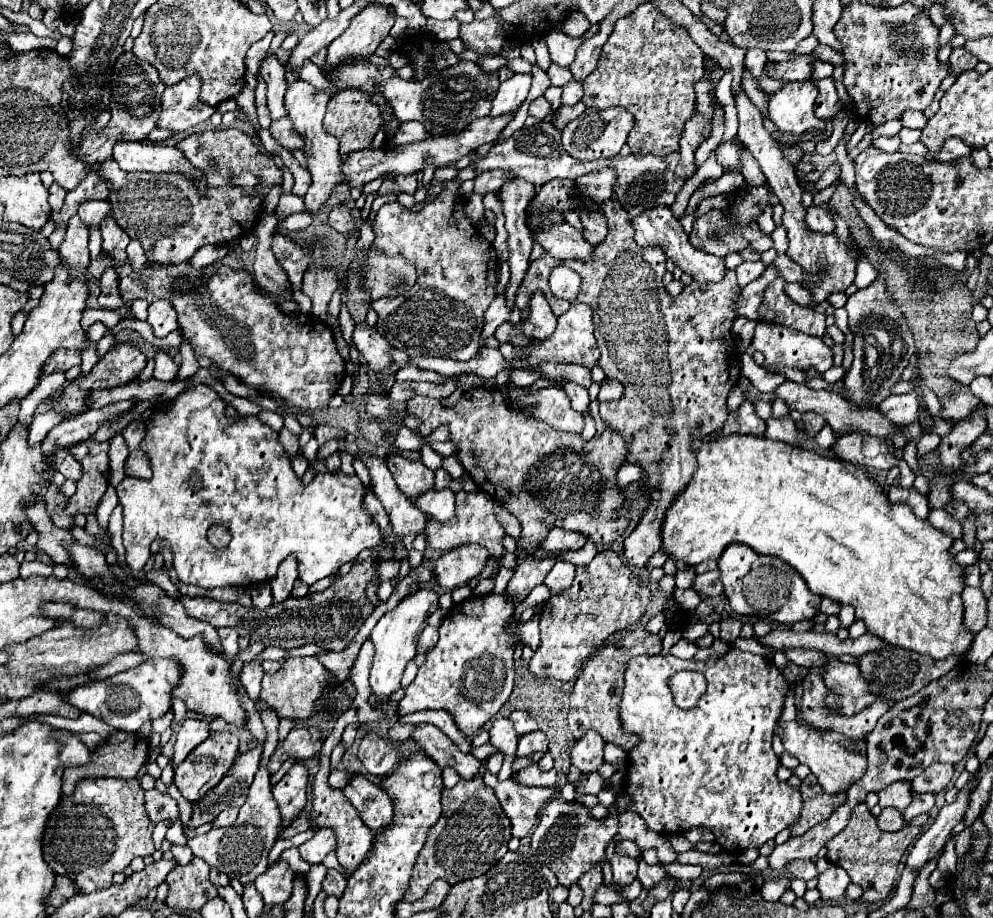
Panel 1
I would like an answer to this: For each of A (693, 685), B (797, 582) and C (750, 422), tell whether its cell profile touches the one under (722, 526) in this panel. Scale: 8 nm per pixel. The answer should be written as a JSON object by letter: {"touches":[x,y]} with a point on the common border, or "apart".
{"A":"apart","B":{"touches":[775,556]},"C":{"touches":[741,435]}}

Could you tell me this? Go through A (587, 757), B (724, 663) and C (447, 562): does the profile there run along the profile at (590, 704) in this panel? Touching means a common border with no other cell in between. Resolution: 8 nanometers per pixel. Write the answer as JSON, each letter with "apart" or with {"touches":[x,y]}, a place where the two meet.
{"A":{"touches":[596,732]},"B":{"touches":[621,698]},"C":"apart"}

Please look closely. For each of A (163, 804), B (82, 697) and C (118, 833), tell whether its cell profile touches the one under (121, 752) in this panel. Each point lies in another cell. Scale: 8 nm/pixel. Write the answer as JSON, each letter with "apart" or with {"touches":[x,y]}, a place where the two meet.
{"A":"apart","B":{"touches":[125,730]},"C":{"touches":[97,777]}}

